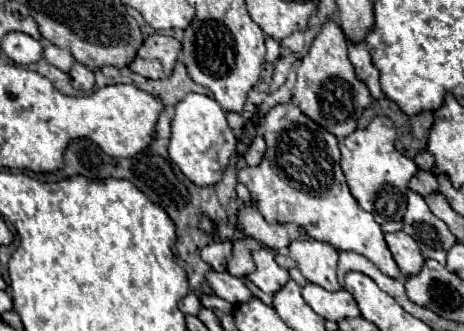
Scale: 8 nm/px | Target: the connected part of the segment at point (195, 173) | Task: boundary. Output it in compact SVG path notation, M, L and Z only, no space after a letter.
M188 94L182 102L176 104L168 150L170 158L180 166L184 176L188 176L198 186L212 186L222 180L230 156L236 150L236 136L228 128L226 112L214 98L204 94Z

